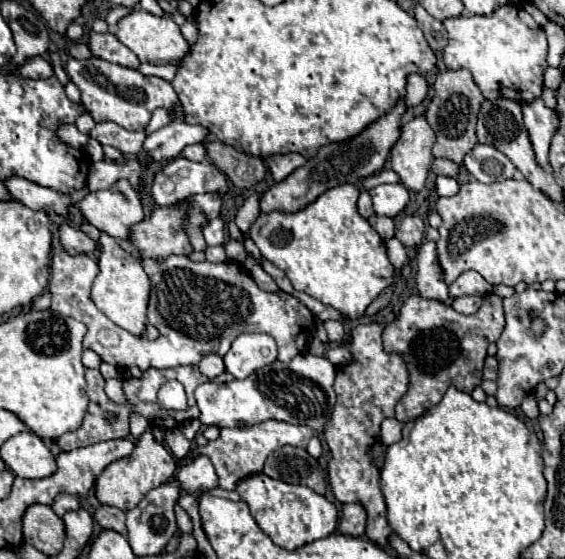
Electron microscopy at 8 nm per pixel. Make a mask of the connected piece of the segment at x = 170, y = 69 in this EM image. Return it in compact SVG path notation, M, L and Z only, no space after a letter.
M143 63L143 65L139 67L141 73L145 73L145 75L155 75L155 77L161 77L161 79L165 79L165 81L173 81L177 69L179 69L177 63L167 63L167 65L151 65L151 63Z

